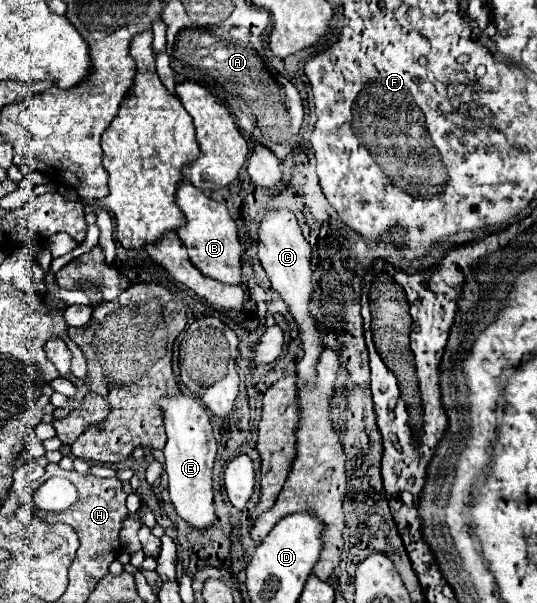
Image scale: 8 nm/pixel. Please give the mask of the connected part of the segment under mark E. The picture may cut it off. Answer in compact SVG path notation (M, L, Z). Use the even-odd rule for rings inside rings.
M178 394L172 398L160 398L158 406L164 416L168 442L164 446L164 468L168 474L170 500L176 506L176 512L194 528L206 528L214 520L214 502L212 502L212 464L216 456L216 438L212 434L208 410L188 394Z

